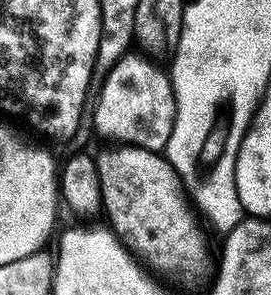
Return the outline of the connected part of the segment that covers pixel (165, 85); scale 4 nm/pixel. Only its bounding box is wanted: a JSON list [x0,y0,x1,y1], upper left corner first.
[94,55,174,150]

